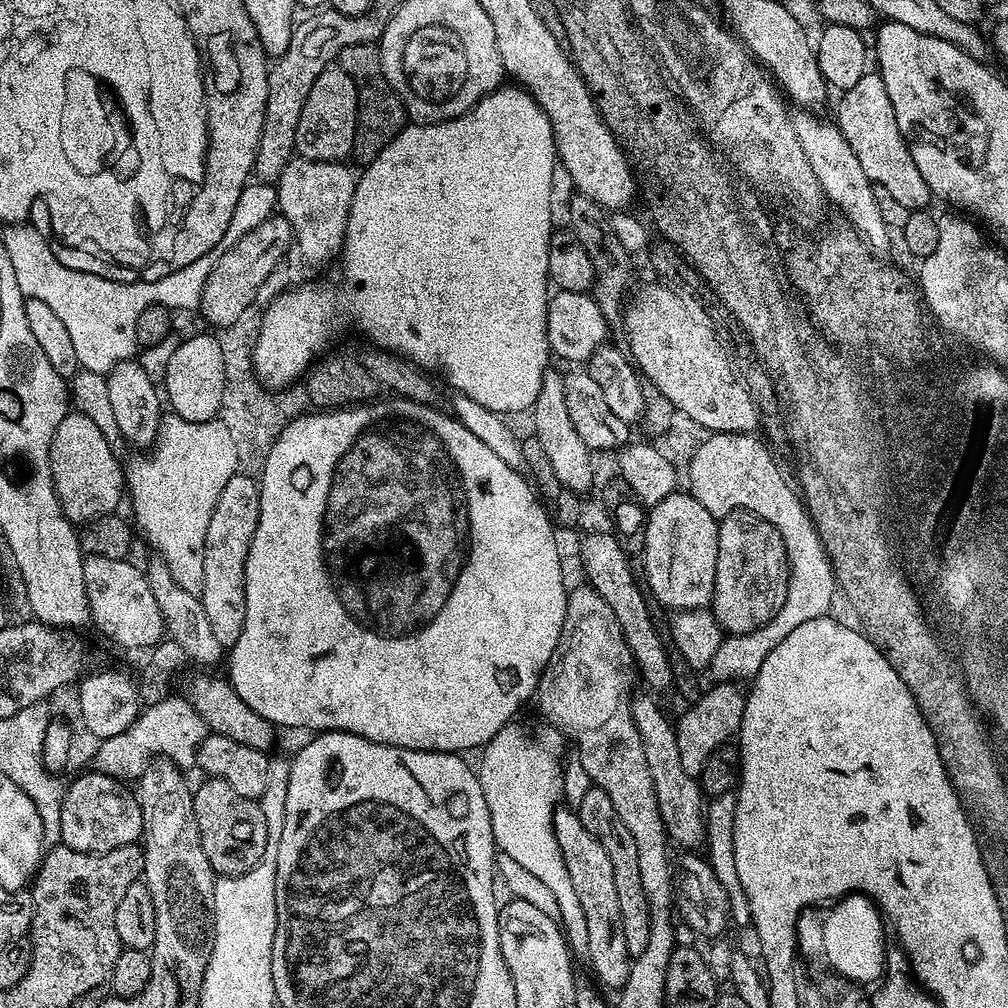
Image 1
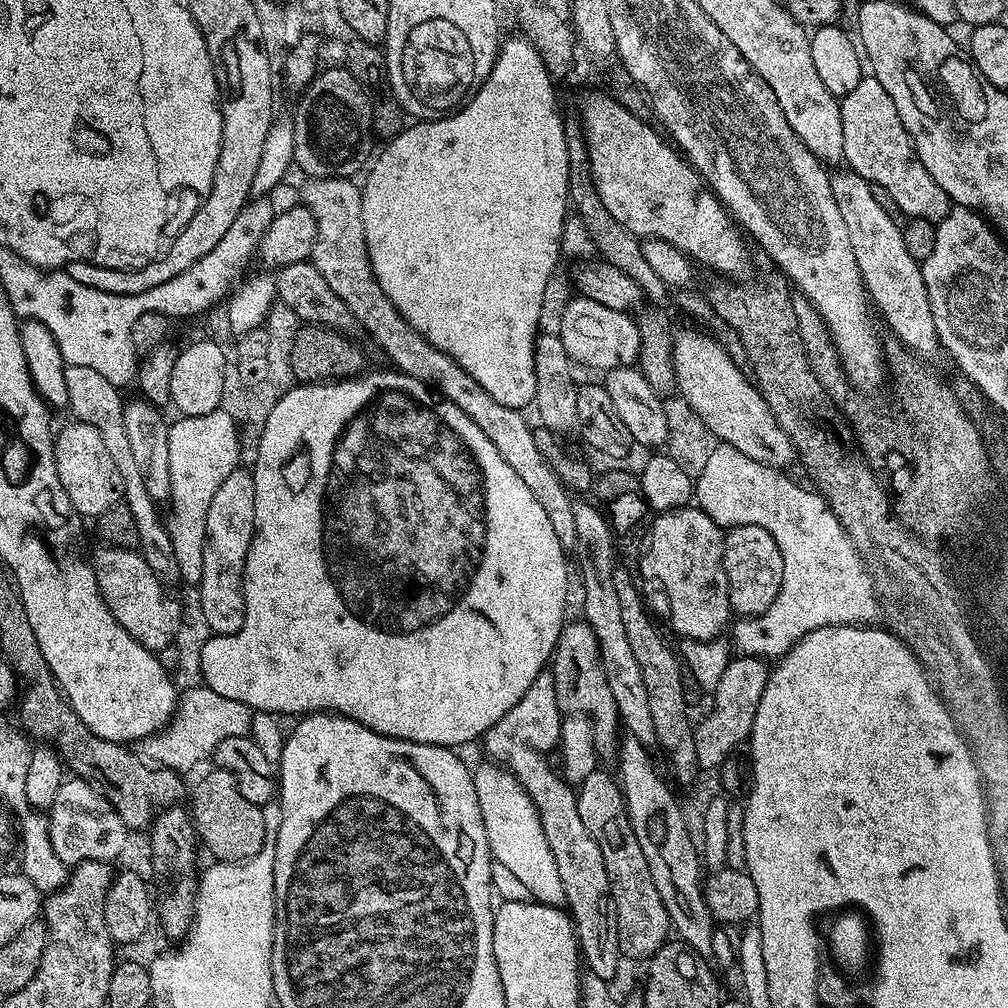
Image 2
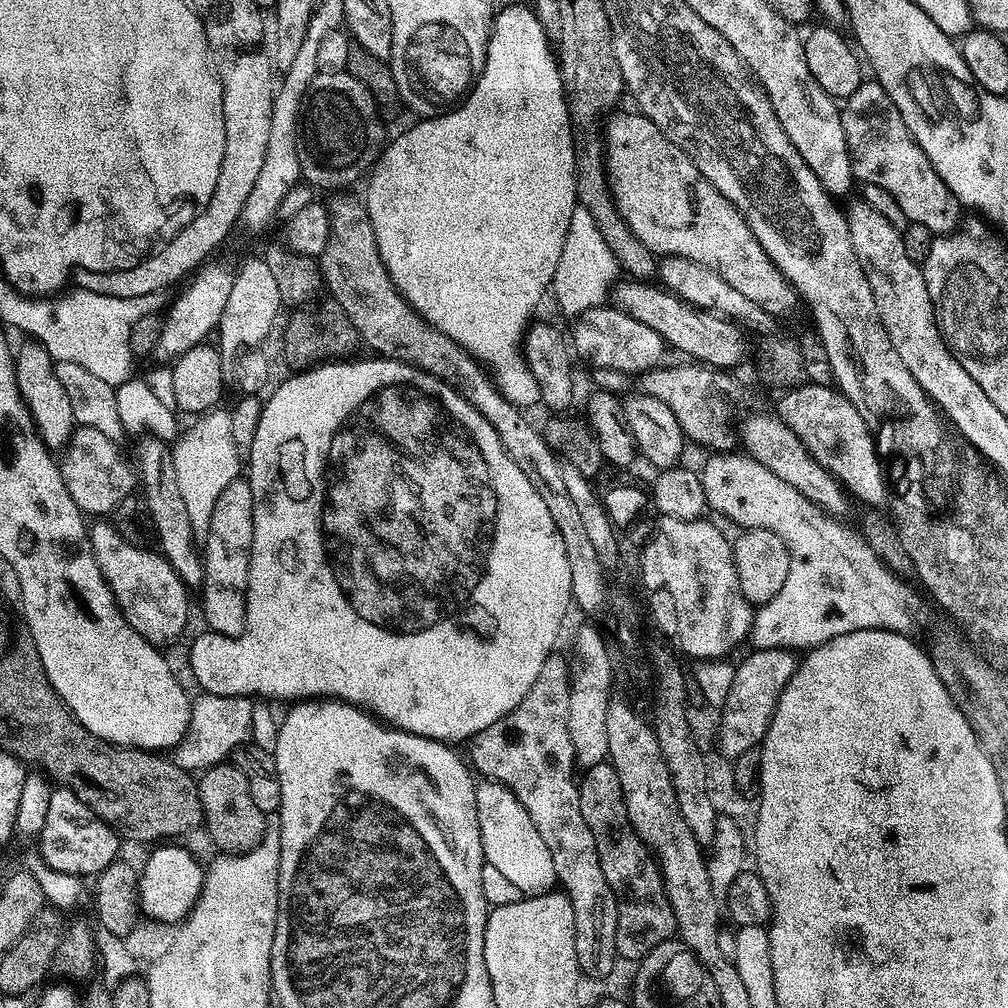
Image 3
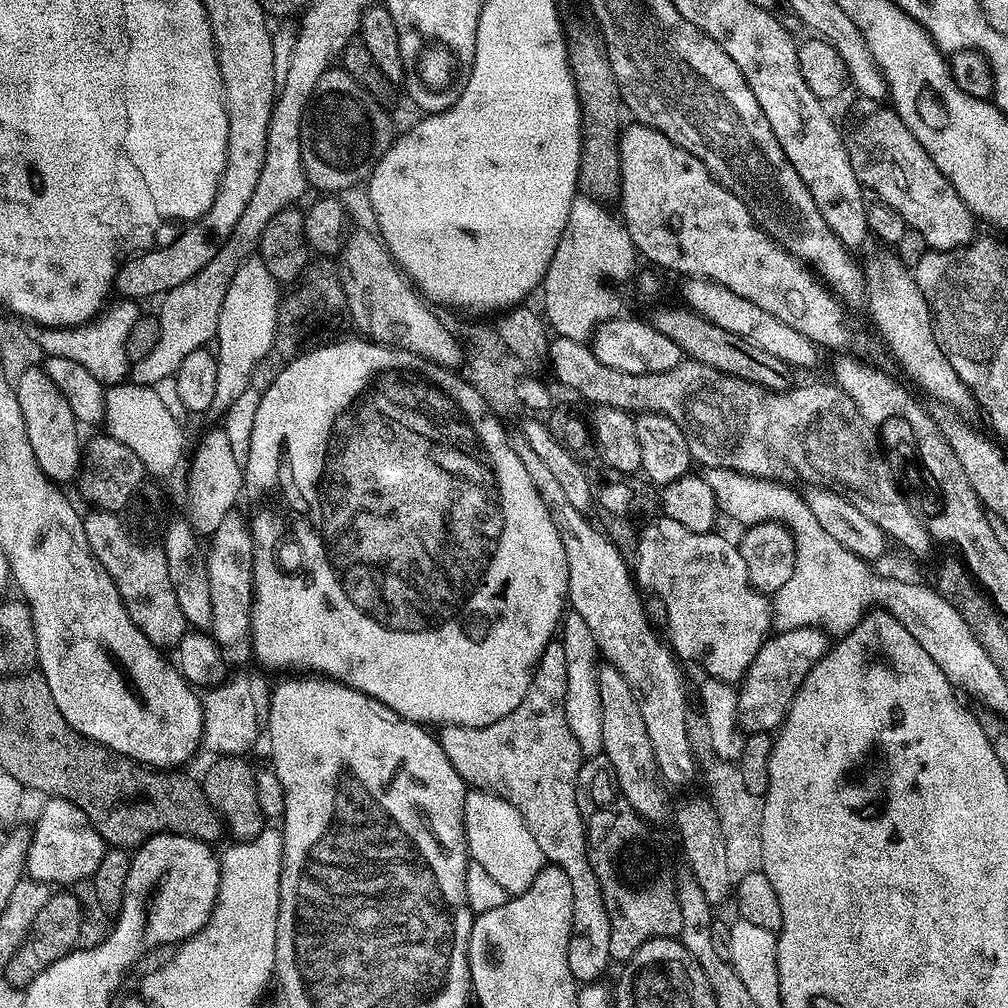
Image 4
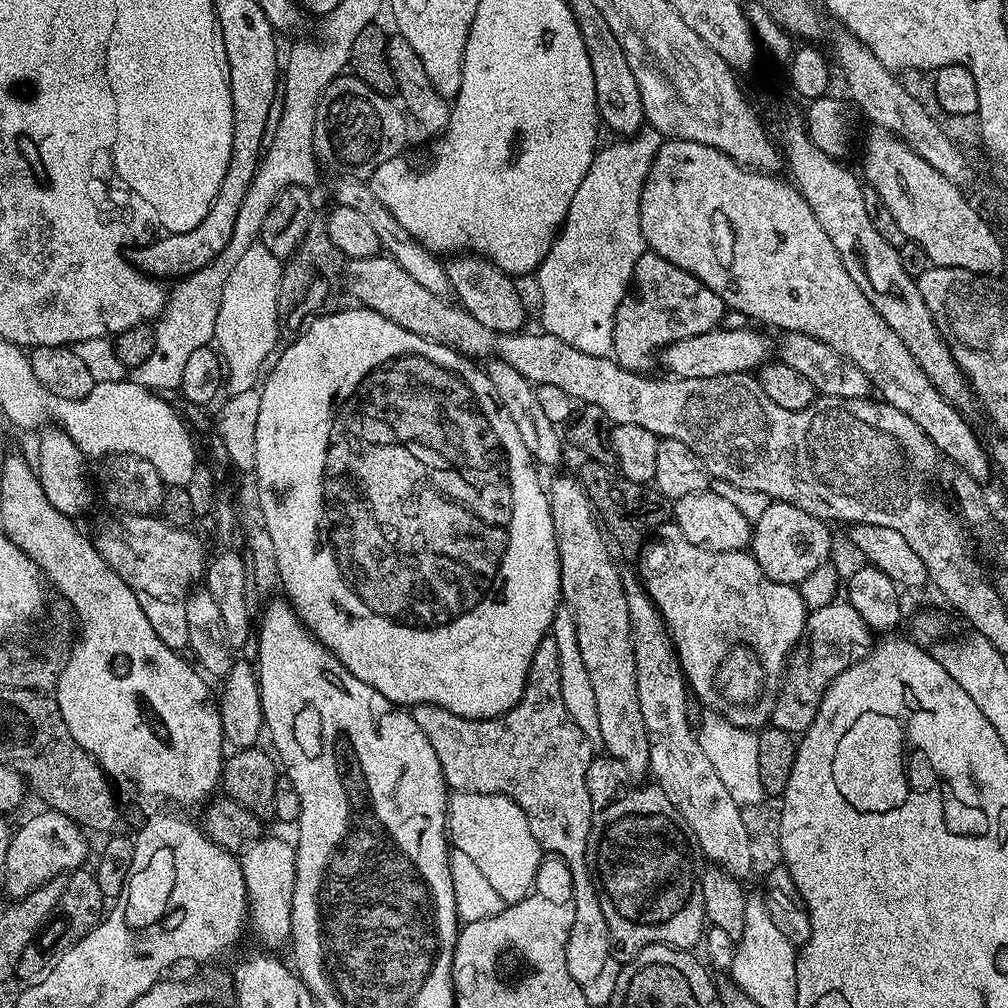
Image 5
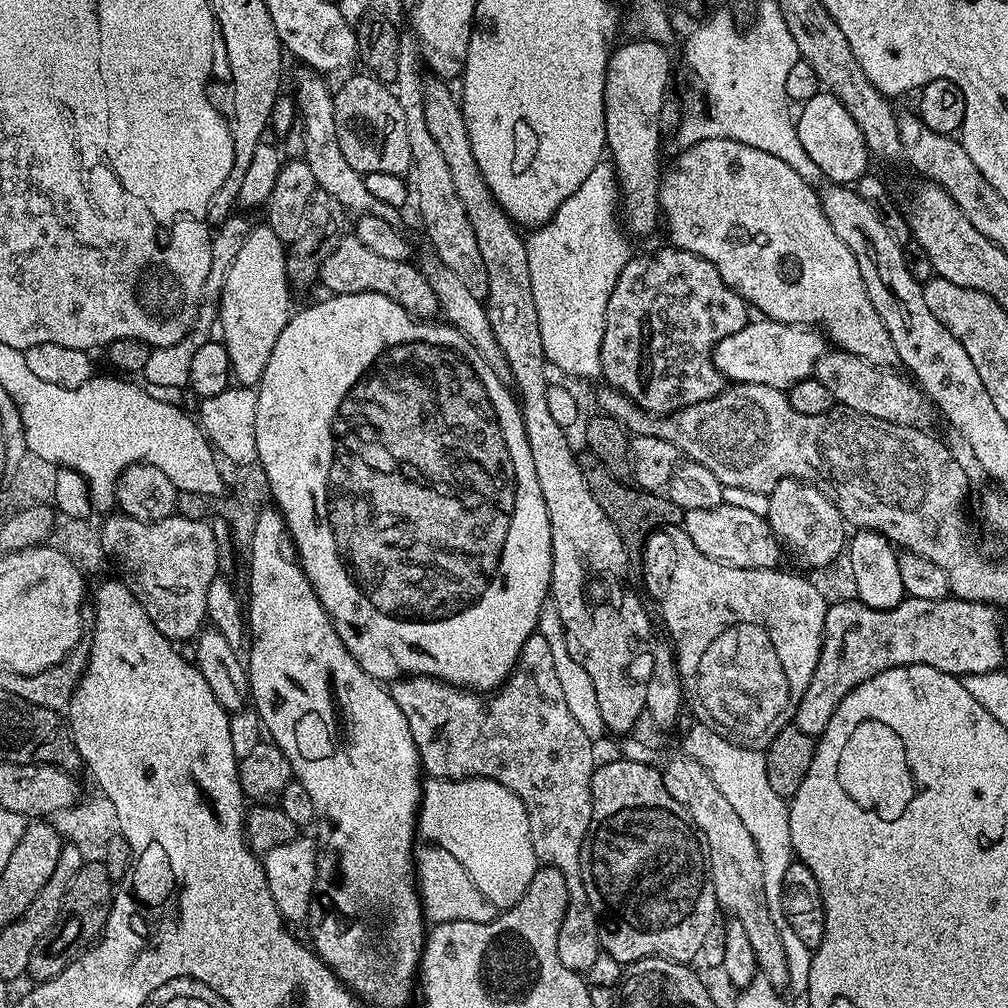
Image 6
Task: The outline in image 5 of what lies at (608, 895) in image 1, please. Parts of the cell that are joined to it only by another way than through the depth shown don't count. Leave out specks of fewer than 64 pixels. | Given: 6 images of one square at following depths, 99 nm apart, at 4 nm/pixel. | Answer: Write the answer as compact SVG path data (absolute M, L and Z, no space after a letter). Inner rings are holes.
M549 634L542 638L542 642L538 642L538 650L534 650L534 658L528 667L528 681L522 698L509 712L489 720L471 720L450 714L450 710L442 706L418 704L411 709L411 713L414 722L418 722L418 730L422 730L430 746L434 746L434 754L438 754L438 766L442 766L444 780L453 793L477 792L508 796L519 806L522 814L526 814L530 834L534 834L541 849L549 857L566 862L574 882L574 926L570 926L570 938L566 938L566 970L570 970L570 978L574 978L574 982L584 985L601 972L614 945L608 935L606 914L602 914L600 894L592 883L588 866L592 803L590 790L586 790L586 770L592 761L594 747L578 728L578 723L570 718L562 700L560 681L557 643Z

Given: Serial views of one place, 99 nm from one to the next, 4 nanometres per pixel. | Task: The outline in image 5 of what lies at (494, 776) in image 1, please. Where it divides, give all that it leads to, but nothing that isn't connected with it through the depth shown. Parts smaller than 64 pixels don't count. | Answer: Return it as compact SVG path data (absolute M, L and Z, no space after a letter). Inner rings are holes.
M457 792L448 802L448 839L455 851L467 854L494 886L505 905L526 898L533 891L542 849L530 834L526 814L508 796Z

